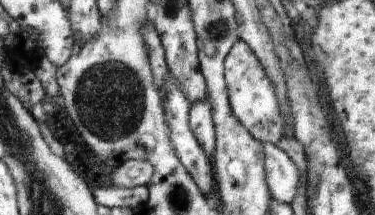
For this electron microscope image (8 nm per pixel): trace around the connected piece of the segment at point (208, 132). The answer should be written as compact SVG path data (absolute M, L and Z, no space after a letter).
M207 99L195 102L189 110L189 127L205 155L213 160L215 153L215 126L212 109Z

